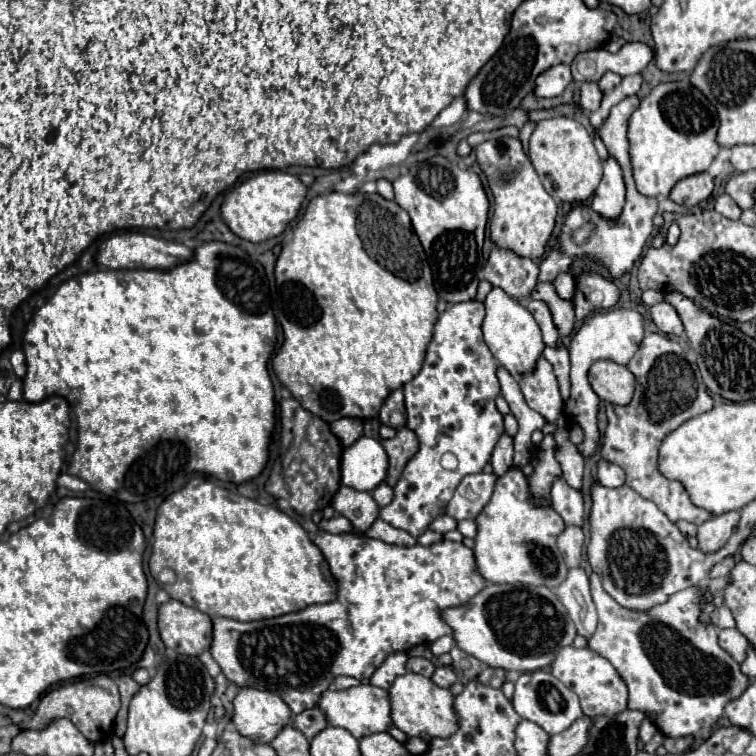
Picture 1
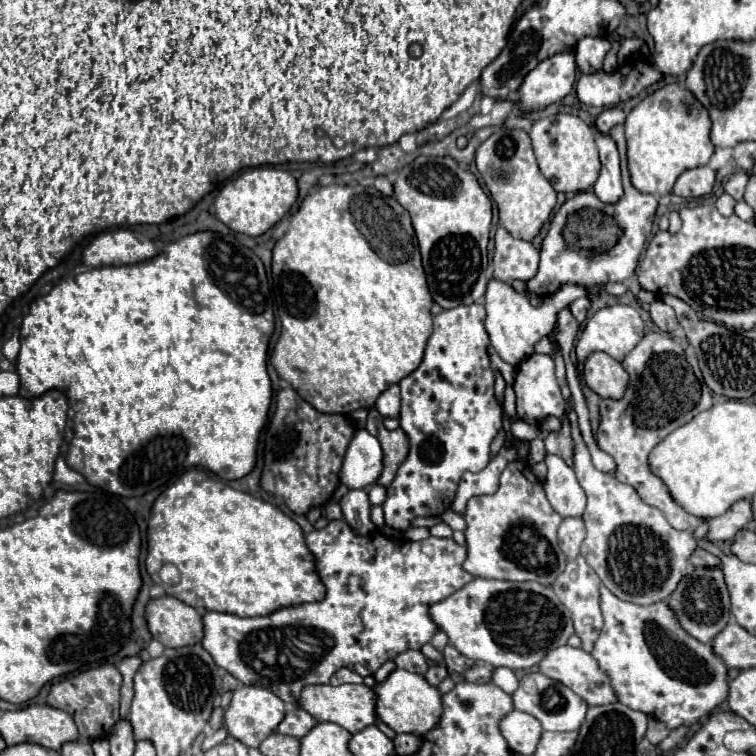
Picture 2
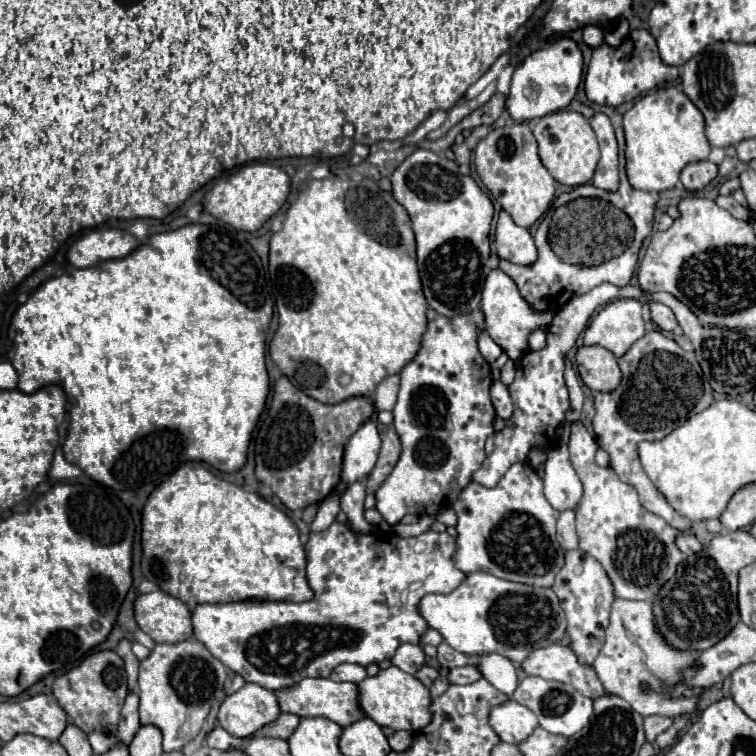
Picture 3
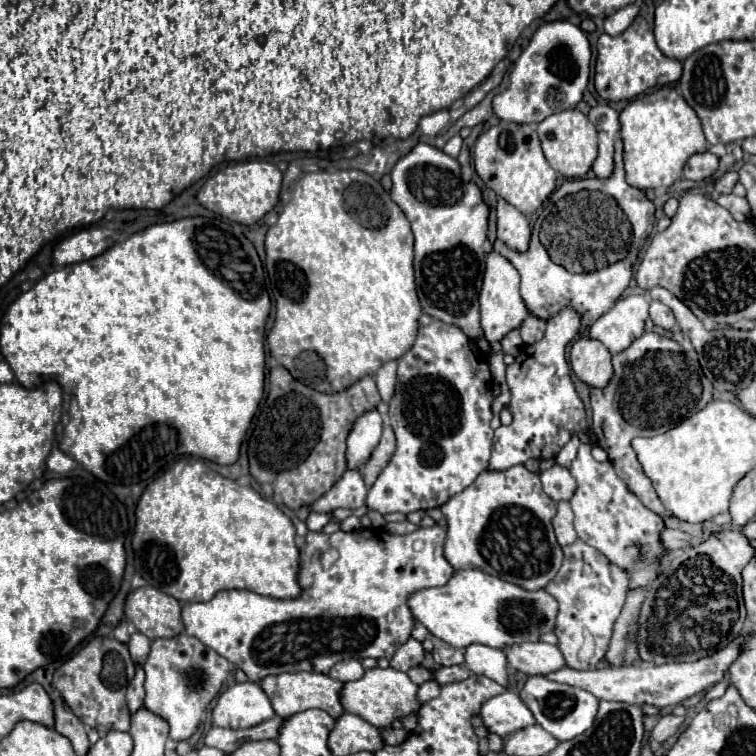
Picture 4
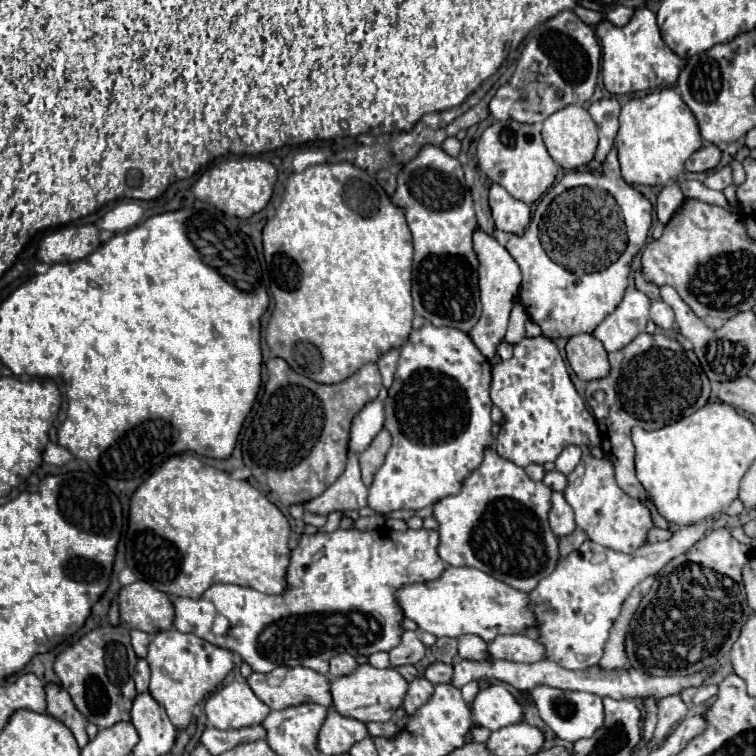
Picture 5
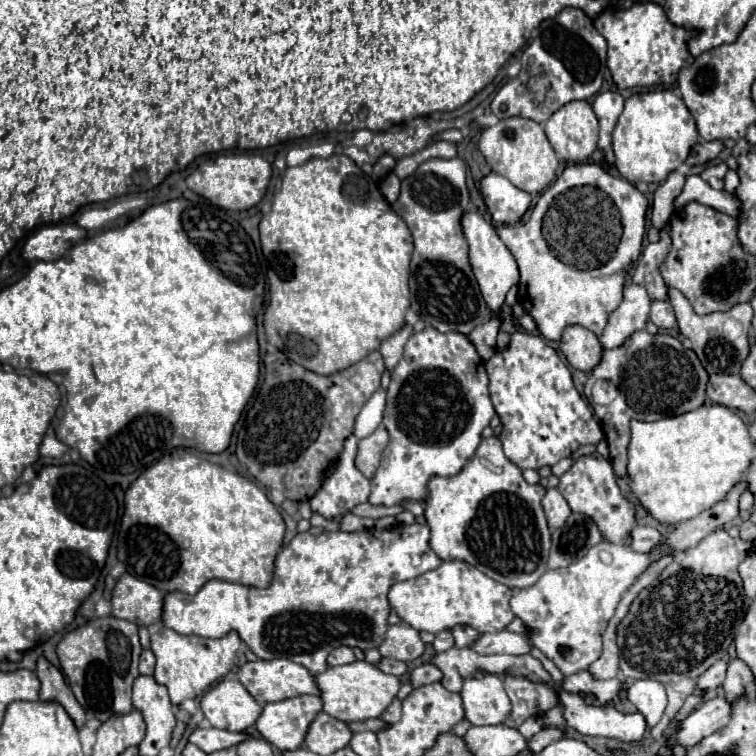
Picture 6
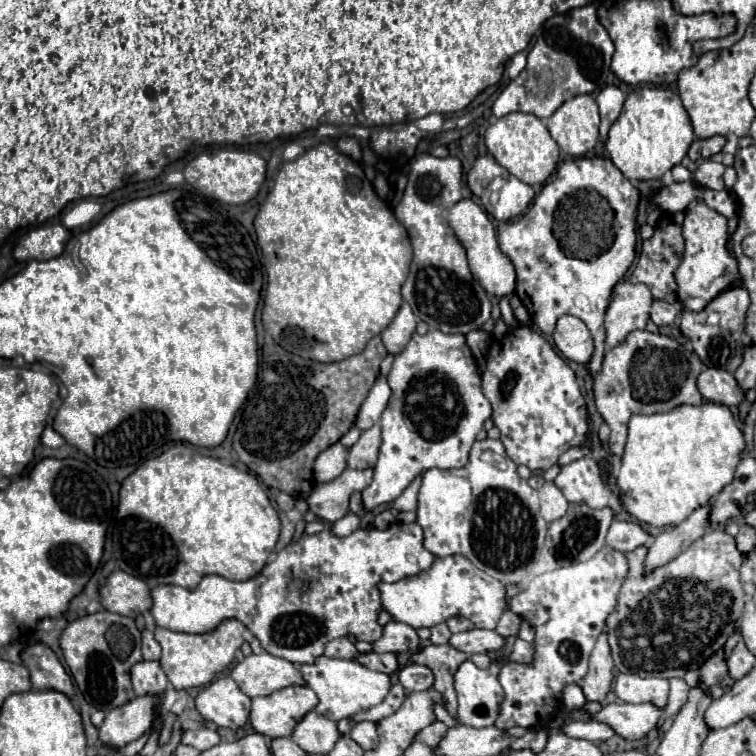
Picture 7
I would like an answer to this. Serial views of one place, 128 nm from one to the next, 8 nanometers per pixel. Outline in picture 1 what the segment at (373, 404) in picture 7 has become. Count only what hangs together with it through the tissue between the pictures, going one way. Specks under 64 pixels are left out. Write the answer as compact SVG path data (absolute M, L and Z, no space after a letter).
M360 436L342 456L342 484L354 490L372 492L384 482L388 468L388 456L382 444L374 438Z

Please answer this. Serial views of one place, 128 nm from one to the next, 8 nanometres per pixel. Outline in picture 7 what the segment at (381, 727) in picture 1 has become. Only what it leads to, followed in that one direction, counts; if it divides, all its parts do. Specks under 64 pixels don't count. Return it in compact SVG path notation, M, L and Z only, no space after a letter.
M268 652L246 656L232 668L230 676L250 698L272 694L288 684L304 684L296 664Z

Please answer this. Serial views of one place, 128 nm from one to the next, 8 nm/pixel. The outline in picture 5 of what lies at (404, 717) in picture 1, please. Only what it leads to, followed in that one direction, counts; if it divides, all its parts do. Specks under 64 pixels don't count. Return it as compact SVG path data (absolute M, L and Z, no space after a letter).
M360 664L352 674L330 680L332 708L342 716L360 722L388 722L394 716L396 708L402 704L406 690L408 682L394 668L380 670L370 664Z

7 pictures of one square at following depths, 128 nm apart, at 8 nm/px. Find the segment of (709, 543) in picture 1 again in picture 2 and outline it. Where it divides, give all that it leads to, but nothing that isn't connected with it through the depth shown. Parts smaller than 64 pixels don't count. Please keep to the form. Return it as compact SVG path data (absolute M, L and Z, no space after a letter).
M752 500L734 502L726 514L710 520L708 540L732 540L732 536L752 520Z

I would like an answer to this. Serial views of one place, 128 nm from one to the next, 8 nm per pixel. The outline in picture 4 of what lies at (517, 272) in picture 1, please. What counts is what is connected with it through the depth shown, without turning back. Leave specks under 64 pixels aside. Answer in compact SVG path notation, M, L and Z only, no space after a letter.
M498 198L496 214L498 214L498 238L506 242L510 248L524 252L530 240L528 218L518 208L508 204L504 198Z

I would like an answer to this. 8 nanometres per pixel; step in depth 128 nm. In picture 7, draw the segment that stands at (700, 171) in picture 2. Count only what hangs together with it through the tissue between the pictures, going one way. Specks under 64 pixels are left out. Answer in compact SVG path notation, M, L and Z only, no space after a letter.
M712 136L712 138L706 138L706 140L694 140L690 150L688 150L688 158L690 160L704 160L704 158L712 158L716 154L722 152L726 144L726 138L724 136Z

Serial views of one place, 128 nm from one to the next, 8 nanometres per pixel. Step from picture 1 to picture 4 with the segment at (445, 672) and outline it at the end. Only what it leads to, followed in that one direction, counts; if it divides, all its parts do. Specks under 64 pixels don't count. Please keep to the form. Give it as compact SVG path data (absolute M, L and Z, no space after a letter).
M416 666L416 668L410 668L410 670L408 670L408 676L410 676L410 680L412 680L414 684L422 684L422 682L426 682L426 680L432 678L432 672L426 670L424 666Z

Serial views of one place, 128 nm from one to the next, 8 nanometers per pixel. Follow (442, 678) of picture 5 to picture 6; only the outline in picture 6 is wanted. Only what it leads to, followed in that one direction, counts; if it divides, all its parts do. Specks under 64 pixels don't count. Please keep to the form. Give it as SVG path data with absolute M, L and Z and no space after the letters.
M422 664L410 672L410 684L414 688L432 684L432 682L440 682L440 680L442 680L442 672L434 664Z

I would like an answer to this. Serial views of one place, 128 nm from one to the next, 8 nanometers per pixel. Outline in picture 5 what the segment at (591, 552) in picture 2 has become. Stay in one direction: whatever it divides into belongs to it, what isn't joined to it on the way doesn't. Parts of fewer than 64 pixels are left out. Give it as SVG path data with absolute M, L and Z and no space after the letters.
M584 454L580 464L568 474L568 486L564 488L564 498L576 514L576 526L584 528L588 538L600 546L632 552L644 544L648 528L652 528L650 510L638 500L628 496L614 480L614 466L608 458L594 458Z

